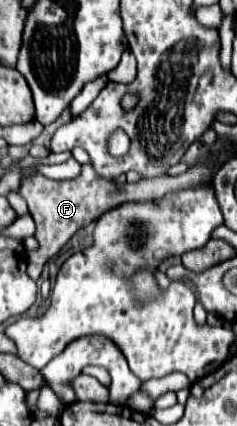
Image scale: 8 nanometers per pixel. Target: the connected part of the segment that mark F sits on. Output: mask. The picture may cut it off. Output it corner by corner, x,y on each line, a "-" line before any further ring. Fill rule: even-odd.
202,163
178,177
166,177
166,175
164,177
140,177
140,181
136,181
136,183
122,183
122,185
118,185
116,181
110,181
110,179
102,179
94,171
92,165
82,165
80,177
70,179
70,181
52,181
42,175
22,177
18,193
28,203
30,215
34,217
34,221
38,225
36,239
40,243
38,251
28,253
28,275
34,281
38,281
46,261
50,257
54,257
80,227
88,225
90,221
96,221
106,209
112,209
114,205
122,205
126,201
150,201
150,197
162,197
162,193
170,193
170,191
176,191
182,187
192,187
192,185
204,181
216,169
218,169
218,163
210,165
210,167
206,167

